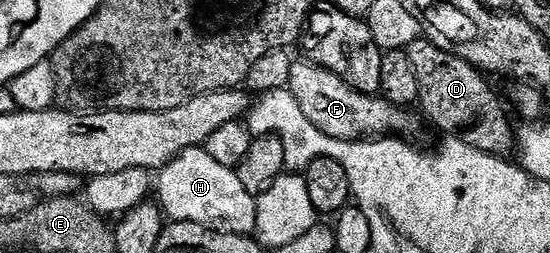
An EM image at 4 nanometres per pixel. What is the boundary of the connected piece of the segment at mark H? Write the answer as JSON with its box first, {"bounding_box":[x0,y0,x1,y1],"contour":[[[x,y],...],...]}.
{"bounding_box":[154,147,256,236],"contour":[[[191,147],[167,165],[159,168],[158,182],[154,187],[158,202],[167,218],[177,223],[197,223],[212,231],[225,231],[228,235],[251,236],[256,230],[256,199],[242,187],[237,172],[210,157],[204,147]]]}

